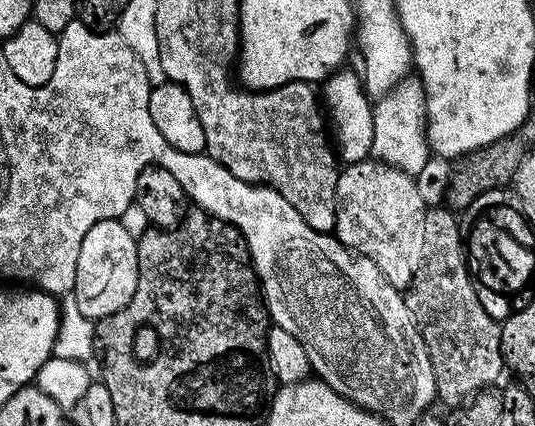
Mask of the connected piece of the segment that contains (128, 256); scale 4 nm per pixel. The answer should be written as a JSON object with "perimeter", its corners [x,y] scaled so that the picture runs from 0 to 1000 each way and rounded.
{"perimeter":[[[222,516],[176,526],[176,535],[168,535],[168,545],[161,545],[161,554],[153,563],[153,582],[148,585],[144,662],[138,683],[146,732],[153,732],[153,742],[174,751],[206,742],[207,735],[217,735],[228,723],[236,723],[236,714],[243,714],[256,676],[258,592],[254,589],[254,561],[243,554],[243,545]]]}

